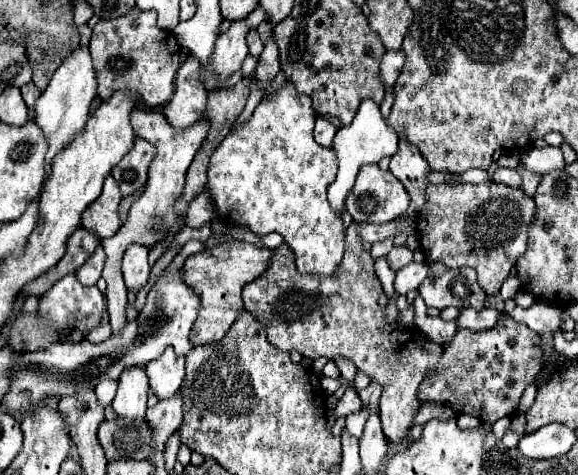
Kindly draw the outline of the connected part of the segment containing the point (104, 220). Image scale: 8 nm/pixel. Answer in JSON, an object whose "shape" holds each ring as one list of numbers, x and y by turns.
{"shape":[[107,176,101,196,95,202,91,202,83,212,83,218,81,218,83,228,97,234,99,238,113,236,123,224,123,220,119,218,121,198,123,196,119,192,119,186,111,176]]}

